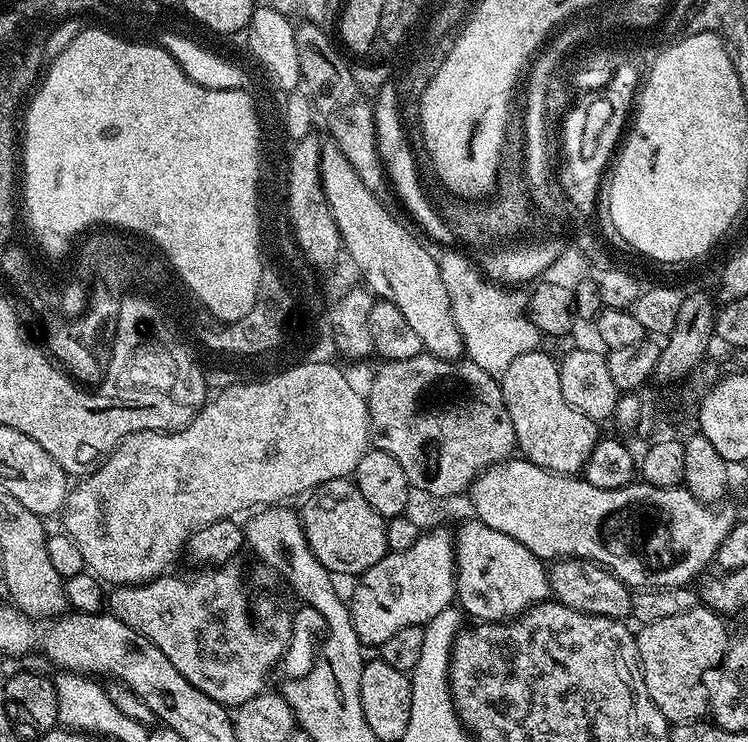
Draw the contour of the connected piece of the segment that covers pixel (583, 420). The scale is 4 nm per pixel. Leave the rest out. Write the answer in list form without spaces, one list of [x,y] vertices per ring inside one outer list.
[[[544,350],[521,354],[506,366],[499,382],[523,459],[551,472],[579,473],[602,432],[596,429],[599,428],[597,421],[582,414],[582,410],[574,410],[574,406],[562,398],[557,357],[547,356]]]

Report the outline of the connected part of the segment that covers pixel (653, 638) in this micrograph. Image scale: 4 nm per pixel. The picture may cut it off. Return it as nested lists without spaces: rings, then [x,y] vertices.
[[[697,606],[694,610],[686,610],[686,614],[674,614],[671,618],[662,618],[659,622],[650,622],[643,625],[636,632],[636,645],[638,646],[638,654],[640,655],[640,672],[644,676],[644,685],[650,694],[650,698],[654,702],[654,706],[658,706],[658,710],[662,710],[662,714],[668,719],[669,725],[689,724],[692,720],[704,720],[710,712],[710,684],[704,679],[707,678],[708,672],[715,673],[717,669],[725,663],[730,647],[730,635],[728,636],[728,628],[723,624],[721,613],[713,612],[707,606]]]

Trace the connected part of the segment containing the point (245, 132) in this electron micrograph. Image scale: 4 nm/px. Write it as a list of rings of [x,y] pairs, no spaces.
[[[78,36],[51,61],[53,71],[47,73],[45,92],[32,107],[30,117],[30,149],[22,155],[22,212],[28,215],[32,228],[44,238],[76,238],[79,232],[104,224],[109,229],[118,230],[122,224],[138,226],[151,238],[160,240],[163,248],[168,248],[168,256],[174,257],[176,269],[184,272],[184,280],[197,288],[193,297],[208,309],[217,320],[231,322],[243,318],[255,305],[260,296],[262,278],[262,227],[260,228],[261,205],[250,199],[250,185],[259,177],[256,174],[256,155],[252,153],[252,136],[256,132],[261,117],[252,120],[250,112],[253,102],[244,100],[243,91],[205,91],[203,86],[191,83],[174,57],[158,50],[156,44],[136,42],[132,46],[120,40],[108,40],[101,36],[82,38]]]

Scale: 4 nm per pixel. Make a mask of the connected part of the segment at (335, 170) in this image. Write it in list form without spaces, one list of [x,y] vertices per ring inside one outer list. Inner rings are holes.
[[[324,142],[321,148],[321,182],[324,184],[326,202],[334,214],[340,231],[343,248],[352,264],[370,289],[373,297],[389,300],[406,314],[406,322],[422,338],[425,349],[443,360],[459,360],[465,355],[462,334],[452,317],[450,298],[442,282],[440,266],[428,248],[415,247],[403,223],[399,224],[387,212],[385,201],[379,200],[362,182],[346,162],[346,154],[336,143]]]

